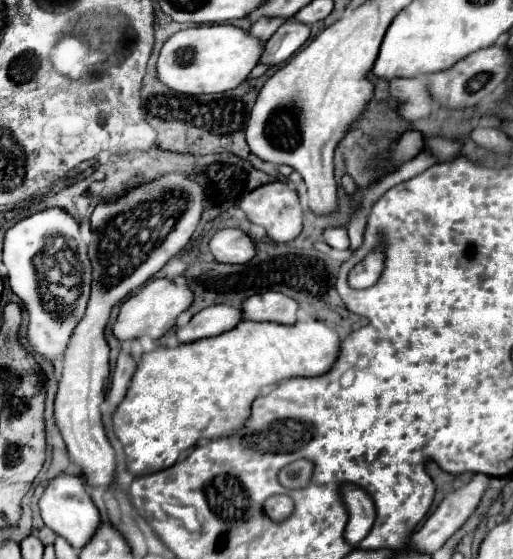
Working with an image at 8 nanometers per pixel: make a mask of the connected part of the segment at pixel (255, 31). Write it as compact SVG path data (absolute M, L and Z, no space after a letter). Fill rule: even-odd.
M260 17L258 21L254 21L252 23L252 27L250 27L250 35L252 37L258 37L258 41L262 41L262 43L266 43L268 41L268 37L270 35L274 35L276 33L276 29L284 23L286 19L276 19L276 17L272 17L272 19L268 19L268 17Z

